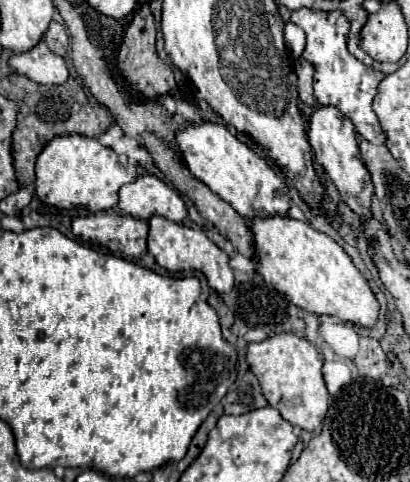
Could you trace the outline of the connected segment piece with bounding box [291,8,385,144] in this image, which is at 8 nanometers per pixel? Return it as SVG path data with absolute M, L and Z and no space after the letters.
M293 10L291 22L299 24L305 30L307 44L303 50L303 58L313 66L313 90L319 104L335 104L353 124L357 134L371 140L373 144L383 144L385 134L379 126L379 120L371 108L371 102L377 94L377 84L385 76L383 72L377 72L363 62L359 62L355 56L347 52L347 30L349 20L343 16L343 12L319 12L319 10Z

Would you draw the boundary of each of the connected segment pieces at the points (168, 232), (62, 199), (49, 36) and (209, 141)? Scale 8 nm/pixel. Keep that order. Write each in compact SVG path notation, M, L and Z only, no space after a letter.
M153 216L147 220L149 234L147 234L147 250L155 256L157 264L161 268L167 268L169 272L203 272L209 286L217 292L229 292L233 288L233 270L227 264L227 254L213 244L203 230L193 230L185 224L171 222L163 216Z
M63 134L45 142L35 162L35 194L47 206L73 208L85 206L91 212L117 206L119 188L131 184L137 170L129 160L111 148L105 148L97 138L83 134Z
M51 22L49 24L49 28L47 28L47 32L45 32L45 42L47 42L47 46L57 54L57 56L65 56L65 52L67 52L67 32L65 32L65 28L59 24L59 22Z
M187 122L187 126L175 132L175 142L193 178L207 184L211 192L219 194L241 216L247 218L251 216L251 212L259 212L259 216L273 216L275 212L283 212L283 216L287 214L287 184L269 168L269 164L261 156L257 156L249 146L239 142L227 130L227 126L213 122Z

